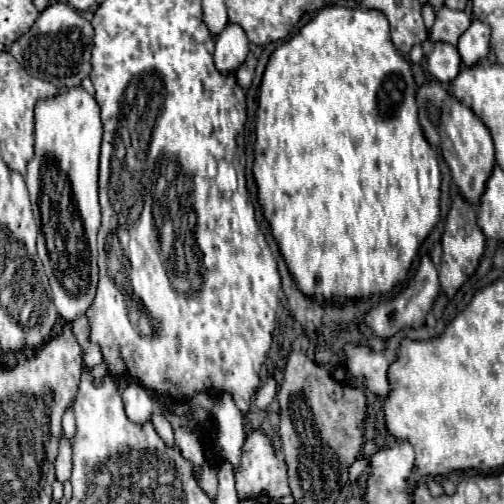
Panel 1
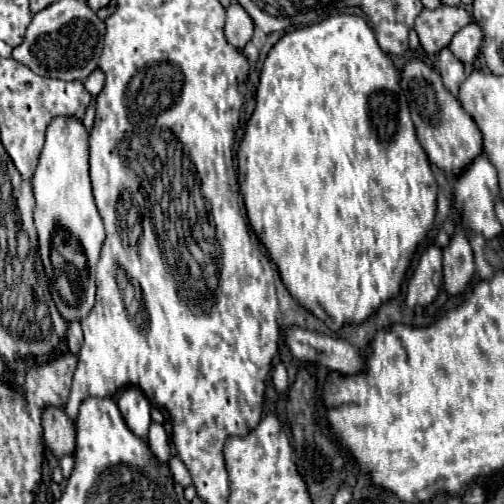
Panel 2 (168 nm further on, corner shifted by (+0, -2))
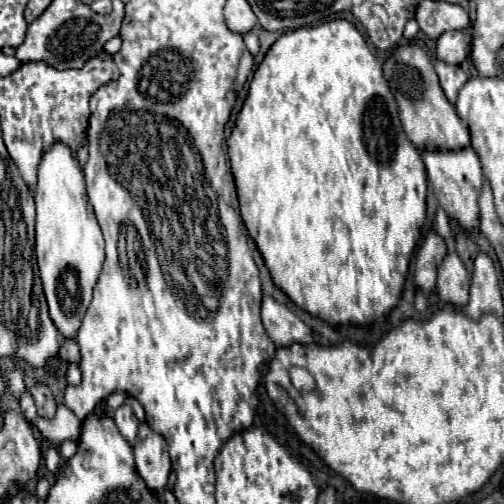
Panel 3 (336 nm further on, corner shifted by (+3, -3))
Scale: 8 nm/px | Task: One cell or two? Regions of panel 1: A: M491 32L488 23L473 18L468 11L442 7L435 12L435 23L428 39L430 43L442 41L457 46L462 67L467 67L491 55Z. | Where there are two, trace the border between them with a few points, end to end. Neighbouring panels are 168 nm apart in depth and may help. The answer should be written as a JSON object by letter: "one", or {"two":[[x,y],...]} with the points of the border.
{"A":{"two":[[473,18],[467,29],[457,40],[457,46]]}}

